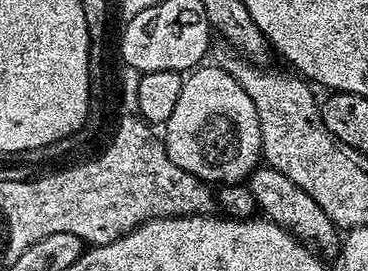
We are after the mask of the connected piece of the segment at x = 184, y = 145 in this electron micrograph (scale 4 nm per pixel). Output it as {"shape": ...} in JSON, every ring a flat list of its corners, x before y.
{"shape":[[216,63,203,64,183,80,180,99,164,126,164,140,176,167,184,167,184,171,214,187,245,182,262,156,256,103]]}

